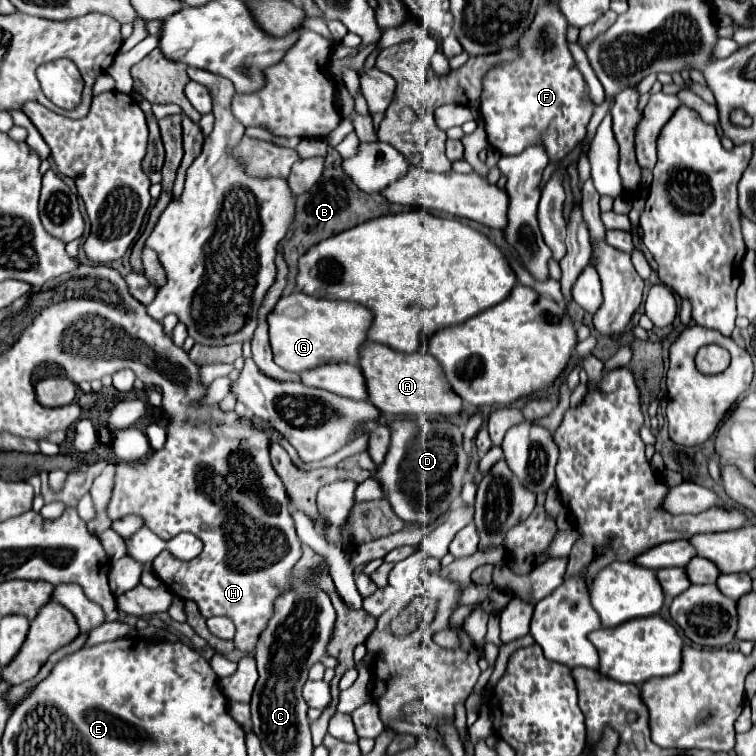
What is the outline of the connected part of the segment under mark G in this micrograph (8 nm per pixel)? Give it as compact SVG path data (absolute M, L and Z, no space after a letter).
M302 292L282 296L268 314L268 334L274 360L288 372L304 372L320 364L358 364L358 350L368 340L364 328L368 328L372 312L360 308L360 304L344 300L312 298Z

